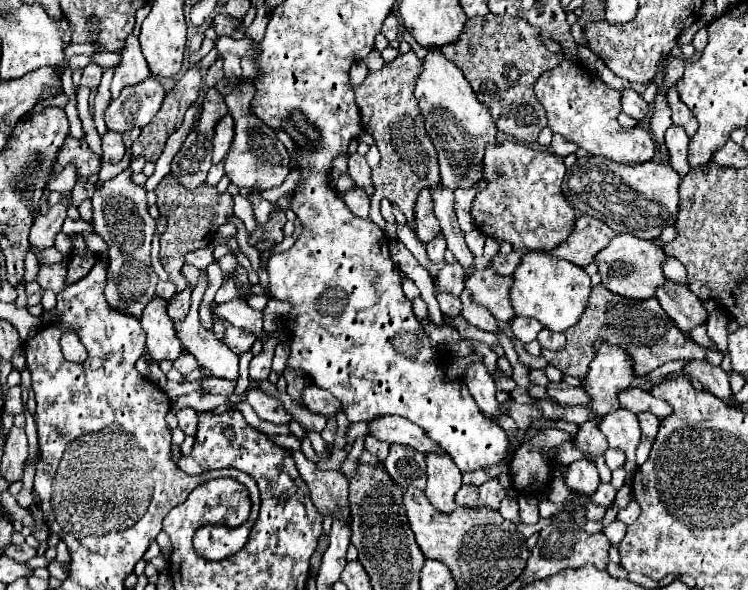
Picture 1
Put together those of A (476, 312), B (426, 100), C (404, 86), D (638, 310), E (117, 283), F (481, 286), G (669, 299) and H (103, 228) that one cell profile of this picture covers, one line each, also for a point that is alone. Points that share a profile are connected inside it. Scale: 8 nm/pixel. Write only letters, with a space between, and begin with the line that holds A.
A
B
C
D
E H
F
G

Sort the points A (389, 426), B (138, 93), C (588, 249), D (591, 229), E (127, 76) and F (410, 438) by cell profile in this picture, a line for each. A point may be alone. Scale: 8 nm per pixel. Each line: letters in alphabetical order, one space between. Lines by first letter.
A F
B
C D
E

